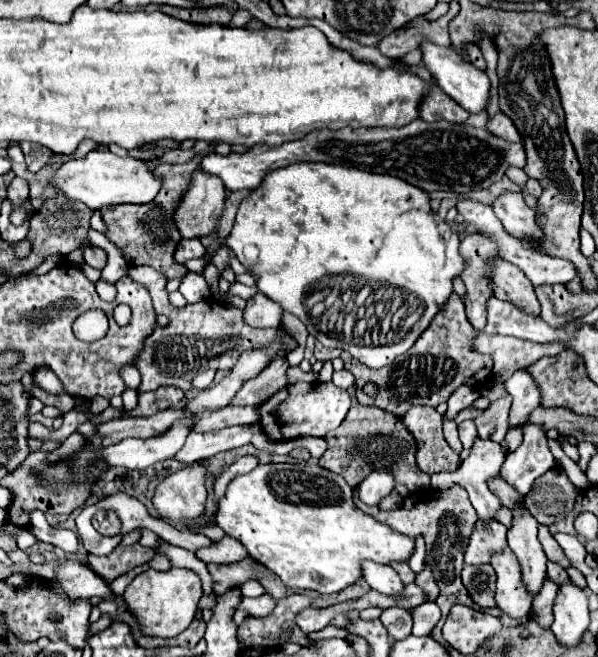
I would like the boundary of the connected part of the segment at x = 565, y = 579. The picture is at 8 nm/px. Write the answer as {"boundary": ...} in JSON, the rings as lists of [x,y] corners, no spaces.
{"boundary":[[[549,562],[549,564],[547,564],[547,576],[549,576],[549,580],[555,582],[557,586],[571,582],[569,576],[567,576],[567,572],[565,572],[565,568],[559,566],[559,564],[555,564],[555,562]]]}

